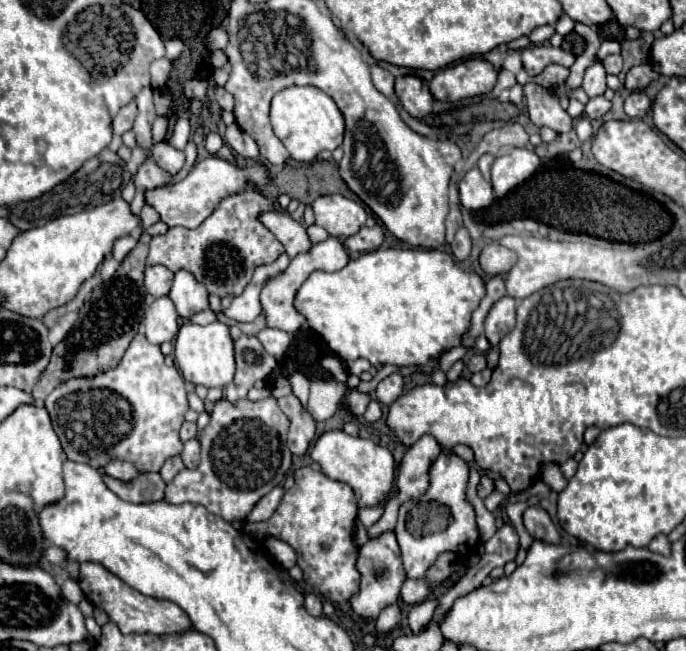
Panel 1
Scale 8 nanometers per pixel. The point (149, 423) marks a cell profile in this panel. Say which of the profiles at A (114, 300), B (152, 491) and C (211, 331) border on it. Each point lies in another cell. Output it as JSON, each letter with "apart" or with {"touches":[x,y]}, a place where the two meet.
{"A":{"touches":[96,373]},"B":{"touches":[148,472]},"C":{"touches":[181,375]}}

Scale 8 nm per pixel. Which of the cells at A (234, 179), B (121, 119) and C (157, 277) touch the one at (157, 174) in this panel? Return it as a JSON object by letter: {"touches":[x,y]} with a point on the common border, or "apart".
{"A":{"touches":[157,187]},"B":"apart","C":"apart"}

